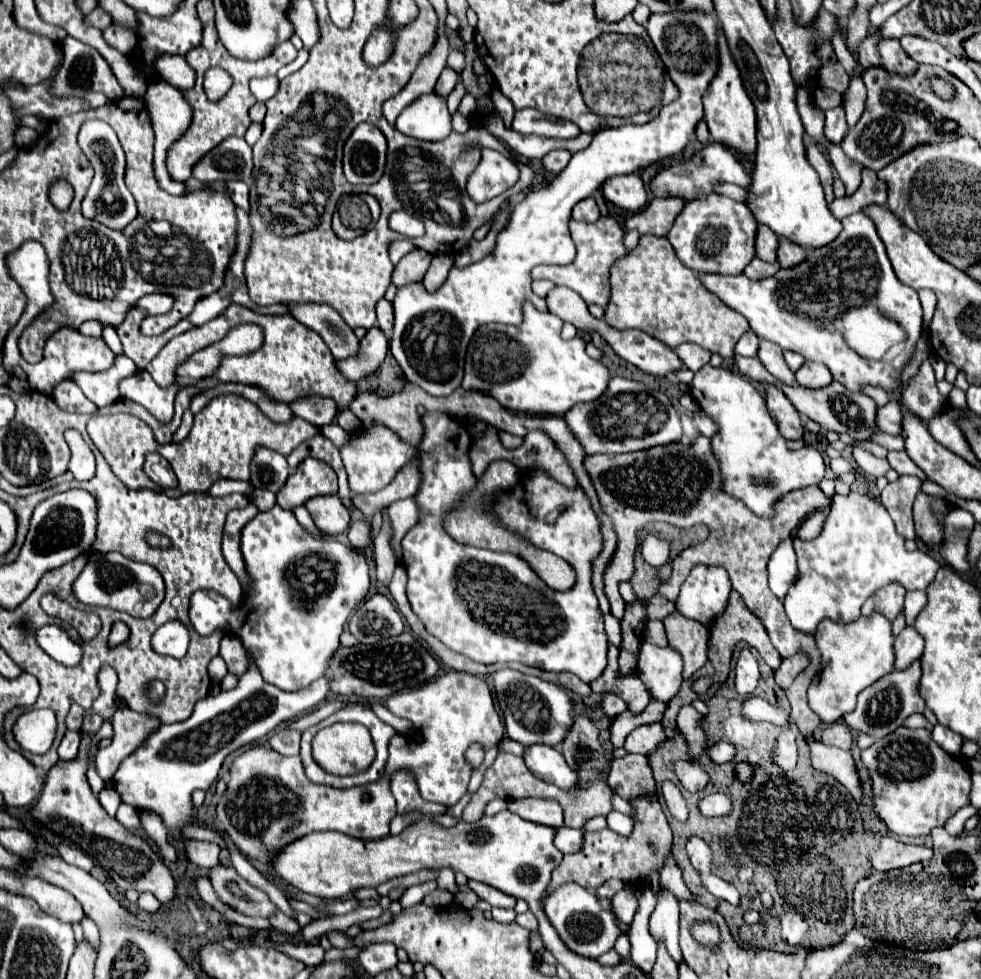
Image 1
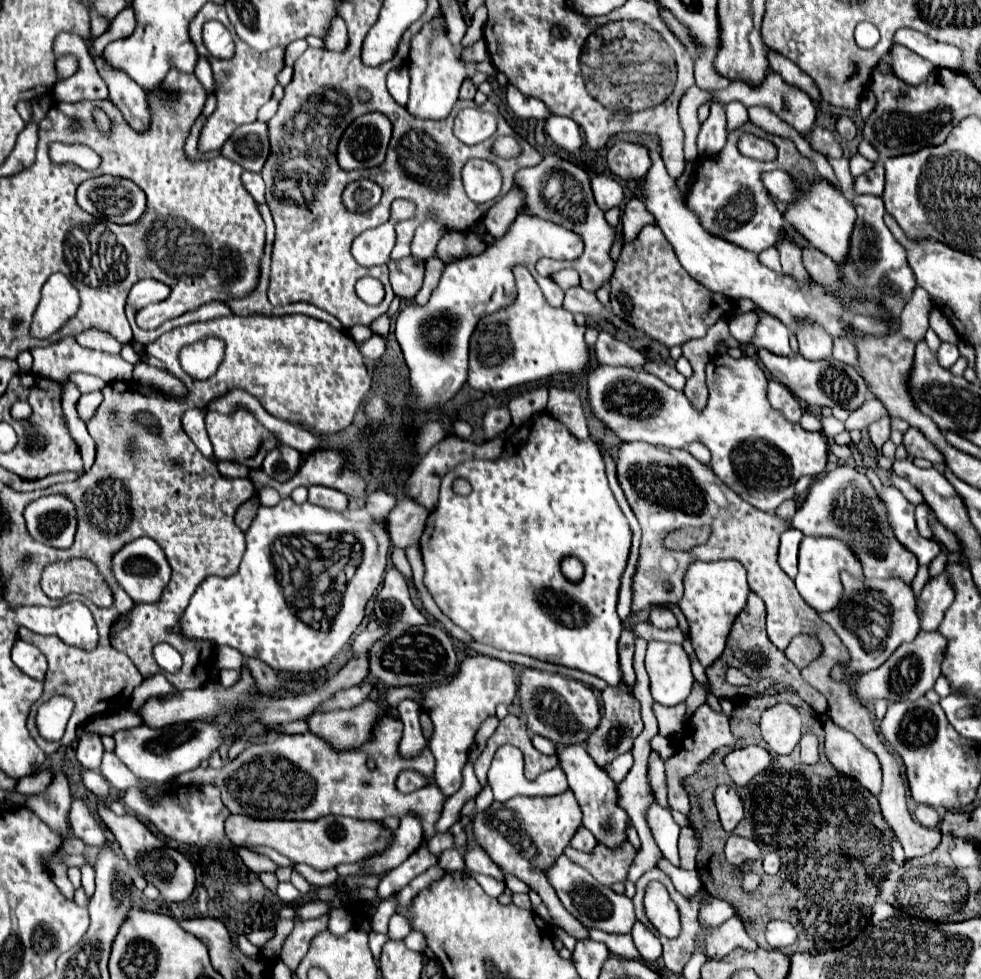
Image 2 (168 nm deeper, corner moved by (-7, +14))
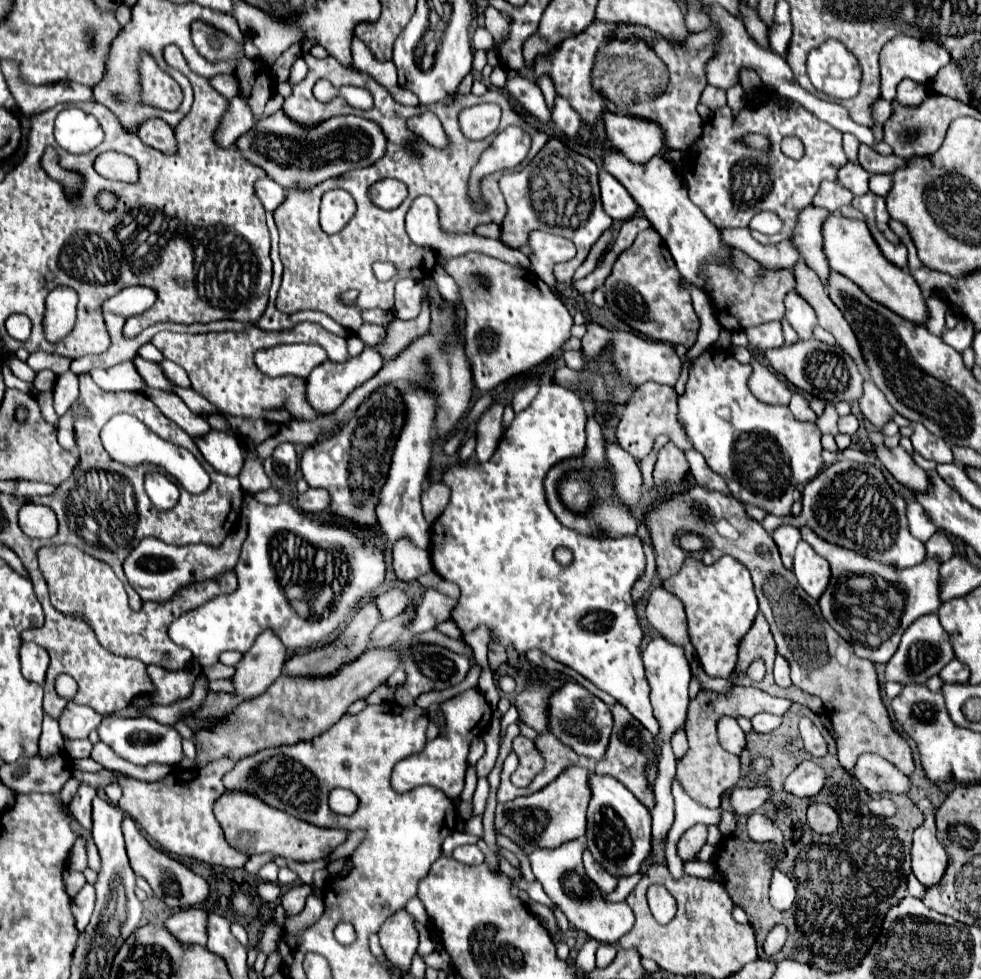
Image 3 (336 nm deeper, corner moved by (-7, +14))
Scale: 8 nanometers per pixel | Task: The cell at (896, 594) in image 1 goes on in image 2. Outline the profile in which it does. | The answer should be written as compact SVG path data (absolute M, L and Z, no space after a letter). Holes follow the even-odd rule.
M838 466L836 470L816 478L804 504L794 514L792 528L802 530L804 536L832 536L848 542L864 564L864 576L868 578L896 576L908 584L916 576L916 556L902 548L892 536L884 508L878 502L870 480L856 468Z

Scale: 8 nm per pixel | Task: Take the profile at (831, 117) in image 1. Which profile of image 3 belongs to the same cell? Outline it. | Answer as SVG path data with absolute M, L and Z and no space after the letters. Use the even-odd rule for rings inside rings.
M844 134L844 152L846 152L848 160L854 164L858 164L858 146L860 146L860 142L856 140L856 136Z

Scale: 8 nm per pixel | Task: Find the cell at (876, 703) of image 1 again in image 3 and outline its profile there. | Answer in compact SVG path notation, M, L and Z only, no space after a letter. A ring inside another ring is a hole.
M932 612L932 616L920 616L908 632L904 632L904 640L900 642L900 648L896 650L896 656L886 664L886 680L894 682L926 682L930 676L938 674L950 660L954 658L952 644L948 638L948 632L944 632L938 614Z

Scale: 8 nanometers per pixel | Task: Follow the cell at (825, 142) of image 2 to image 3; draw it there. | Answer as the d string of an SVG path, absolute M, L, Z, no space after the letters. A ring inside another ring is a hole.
M762 94L760 96L760 104L756 106L756 110L752 108L742 108L738 118L732 116L732 110L728 106L720 108L714 112L712 120L704 122L702 126L702 134L700 138L690 146L690 150L684 156L684 164L682 164L682 178L688 186L688 196L690 200L704 212L704 216L708 216L708 220L718 226L718 228L748 228L752 216L760 210L770 210L776 212L782 222L784 222L784 230L776 236L764 236L756 230L752 230L752 238L758 240L760 244L776 244L782 242L784 238L792 236L792 230L796 226L798 220L798 212L812 206L812 200L818 192L818 186L822 180L836 180L836 172L846 164L846 156L842 150L842 132L838 132L836 128L832 128L830 124L818 120L816 116L812 116L812 112L808 112L802 104L796 102L786 102L780 104L778 100L772 100L772 96ZM746 134L762 134L770 140L770 150L768 152L760 152L756 148L750 148L742 142L742 138ZM784 136L798 136L806 148L804 158L800 160L792 160L788 156L782 154L780 150L780 140Z

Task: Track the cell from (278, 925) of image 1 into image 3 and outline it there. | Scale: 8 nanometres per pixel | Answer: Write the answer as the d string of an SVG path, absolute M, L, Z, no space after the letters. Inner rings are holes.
M258 854L258 856L250 856L248 862L244 864L244 870L250 874L256 874L260 870L260 866L264 866L266 862L272 862L272 854Z

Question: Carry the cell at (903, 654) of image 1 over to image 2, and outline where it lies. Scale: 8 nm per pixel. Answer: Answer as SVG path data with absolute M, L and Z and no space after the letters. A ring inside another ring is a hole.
M940 574L934 580L930 580L924 586L916 606L916 612L920 612L920 630L924 632L936 630L952 600L954 600L954 590L948 584L948 576Z

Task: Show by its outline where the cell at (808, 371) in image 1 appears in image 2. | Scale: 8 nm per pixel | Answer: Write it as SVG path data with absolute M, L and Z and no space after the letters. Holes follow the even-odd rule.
M806 324L796 334L800 344L800 354L808 360L826 360L832 356L832 338L824 328L816 324Z

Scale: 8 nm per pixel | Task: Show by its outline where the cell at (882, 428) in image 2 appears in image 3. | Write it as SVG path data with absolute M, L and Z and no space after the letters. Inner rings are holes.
M870 378L864 380L864 394L858 400L858 404L862 414L878 428L882 428L884 422L894 414L894 408L888 404L886 396L876 388L876 384L872 384Z

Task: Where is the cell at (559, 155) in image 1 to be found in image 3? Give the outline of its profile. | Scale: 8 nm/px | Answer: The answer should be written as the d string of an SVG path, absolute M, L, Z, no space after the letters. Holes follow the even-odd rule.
M556 96L554 110L552 110L552 124L560 134L574 138L582 126L582 120L580 120L580 114L572 106L568 106L568 100L564 100L562 96Z

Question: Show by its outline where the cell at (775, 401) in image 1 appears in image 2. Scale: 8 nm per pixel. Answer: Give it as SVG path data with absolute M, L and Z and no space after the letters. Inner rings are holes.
M778 380L768 382L768 400L774 408L778 408L790 422L798 422L802 418L802 406L798 398Z

